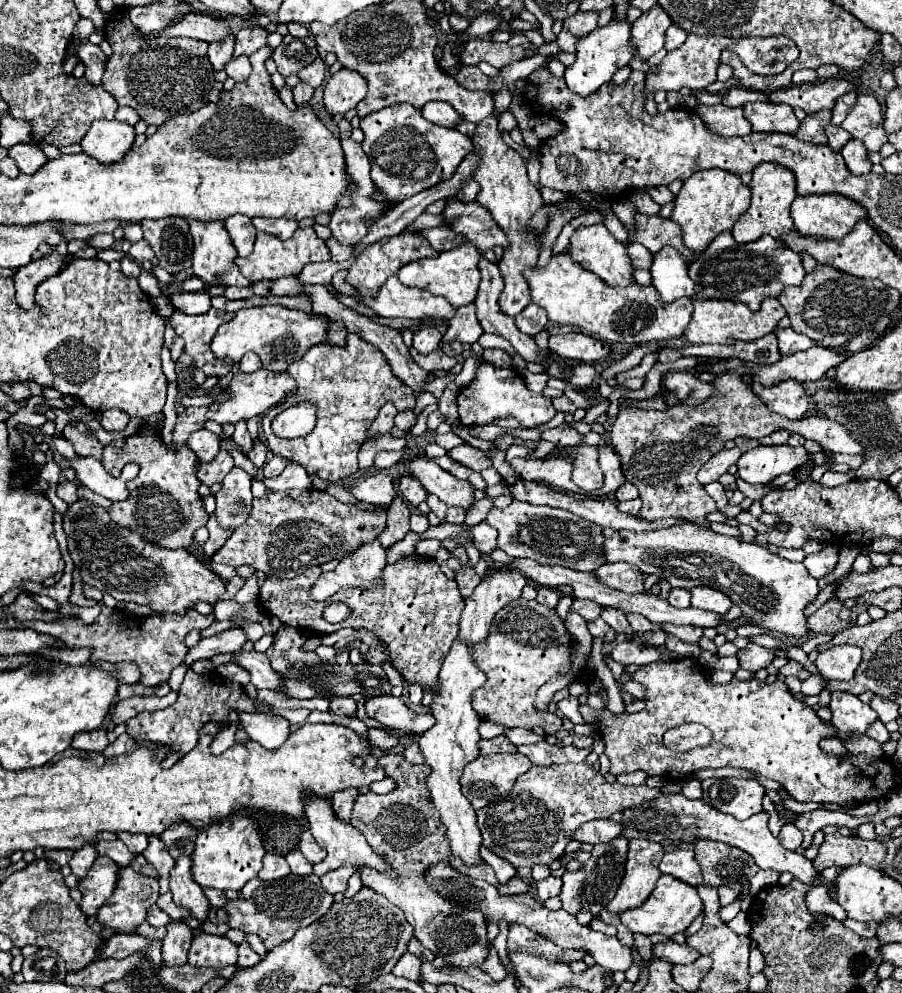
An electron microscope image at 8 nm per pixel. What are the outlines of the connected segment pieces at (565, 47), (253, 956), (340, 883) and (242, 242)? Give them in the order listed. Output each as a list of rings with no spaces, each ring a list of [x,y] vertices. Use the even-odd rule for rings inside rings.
[[[578,11],[576,15],[572,17],[566,17],[564,19],[564,25],[562,25],[562,31],[556,39],[558,47],[564,51],[564,53],[574,53],[576,51],[576,43],[588,35],[590,31],[596,29],[596,19],[598,19],[598,13],[582,13]]]
[[[242,941],[240,945],[238,945],[238,967],[254,967],[256,963],[260,963],[260,955],[246,943],[246,941]]]
[[[344,865],[344,867],[340,867],[340,869],[334,869],[334,871],[330,871],[330,873],[326,873],[326,875],[320,877],[320,879],[322,879],[322,887],[324,887],[328,893],[332,893],[332,895],[344,893],[346,887],[348,887],[348,879],[350,879],[352,873],[354,873],[352,865]]]
[[[232,215],[226,219],[224,227],[230,233],[230,239],[232,239],[238,255],[240,257],[250,255],[254,241],[256,241],[256,229],[252,225],[252,219],[246,215]]]

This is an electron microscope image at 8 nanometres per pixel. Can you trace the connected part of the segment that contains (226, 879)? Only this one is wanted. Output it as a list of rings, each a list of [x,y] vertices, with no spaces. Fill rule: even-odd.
[[[236,815],[232,821],[222,821],[206,827],[196,837],[196,849],[192,853],[192,877],[200,887],[212,887],[220,891],[240,891],[262,869],[264,847],[258,837],[256,823],[246,815]]]

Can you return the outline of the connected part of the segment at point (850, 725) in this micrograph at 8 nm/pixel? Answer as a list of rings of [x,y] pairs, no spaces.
[[[832,693],[828,707],[832,711],[832,725],[838,729],[838,737],[844,743],[850,737],[862,735],[866,727],[878,719],[870,705],[862,703],[856,695],[850,693]]]

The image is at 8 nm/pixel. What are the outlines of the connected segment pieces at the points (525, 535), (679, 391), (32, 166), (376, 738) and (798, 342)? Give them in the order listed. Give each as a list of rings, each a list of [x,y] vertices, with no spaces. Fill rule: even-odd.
[[[514,501],[504,507],[492,507],[486,515],[486,523],[498,531],[498,547],[510,557],[528,557],[546,565],[562,565],[580,571],[594,571],[602,565],[602,527],[590,523],[570,511],[542,505],[526,505],[526,501]]]
[[[682,371],[682,373],[662,373],[664,379],[664,387],[676,393],[676,399],[680,399],[686,405],[700,405],[706,397],[712,395],[712,385],[710,383],[702,383],[696,379],[696,375]]]
[[[20,143],[20,145],[14,145],[8,149],[8,155],[18,161],[18,169],[22,173],[36,173],[38,167],[46,165],[48,157],[44,155],[44,151],[36,145],[36,143]]]
[[[369,728],[368,734],[371,744],[379,747],[381,750],[392,749],[398,745],[396,737],[388,735],[381,729]]]
[[[774,329],[774,331],[778,335],[778,347],[780,347],[782,355],[792,355],[792,353],[798,353],[798,351],[806,351],[806,349],[816,345],[810,337],[806,337],[802,333],[796,333],[794,329]]]

